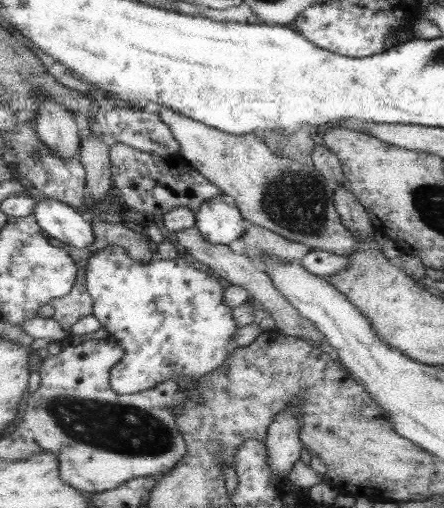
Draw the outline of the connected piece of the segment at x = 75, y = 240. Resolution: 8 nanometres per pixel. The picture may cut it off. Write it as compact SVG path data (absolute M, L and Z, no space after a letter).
M57 199L40 201L33 209L33 216L46 234L68 246L84 249L94 242L92 224L76 208Z

